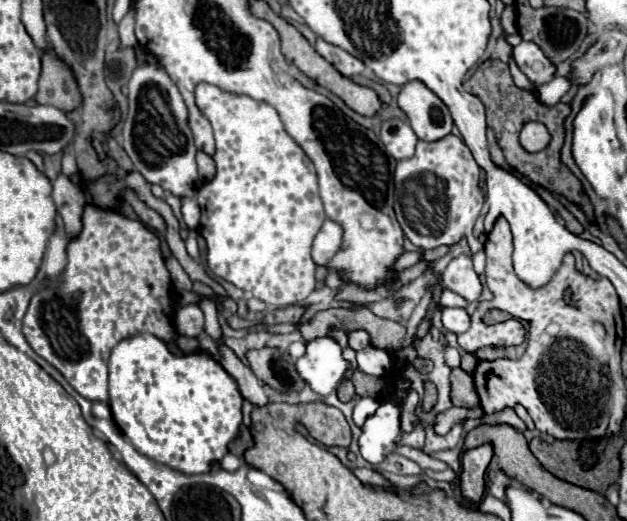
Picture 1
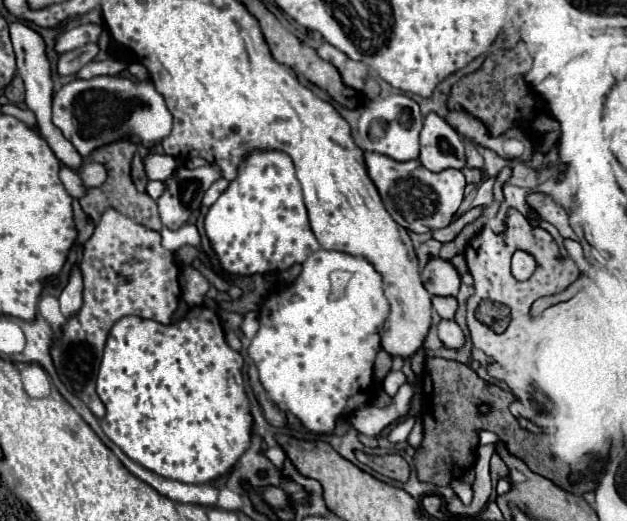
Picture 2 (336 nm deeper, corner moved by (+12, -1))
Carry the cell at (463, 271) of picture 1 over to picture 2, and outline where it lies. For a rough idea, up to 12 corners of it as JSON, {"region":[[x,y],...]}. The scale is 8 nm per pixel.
{"region":[[432,259],[422,271],[430,295],[458,295],[450,261]]}

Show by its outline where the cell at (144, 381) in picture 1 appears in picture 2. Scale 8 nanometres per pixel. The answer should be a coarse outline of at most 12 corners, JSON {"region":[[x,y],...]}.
{"region":[[194,307],[116,321],[96,391],[132,461],[214,481],[252,439],[242,355]]}

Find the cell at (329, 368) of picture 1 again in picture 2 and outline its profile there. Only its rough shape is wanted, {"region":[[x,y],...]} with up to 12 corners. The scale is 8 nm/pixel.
{"region":[[316,251],[247,353],[312,433],[372,401],[382,279]]}

